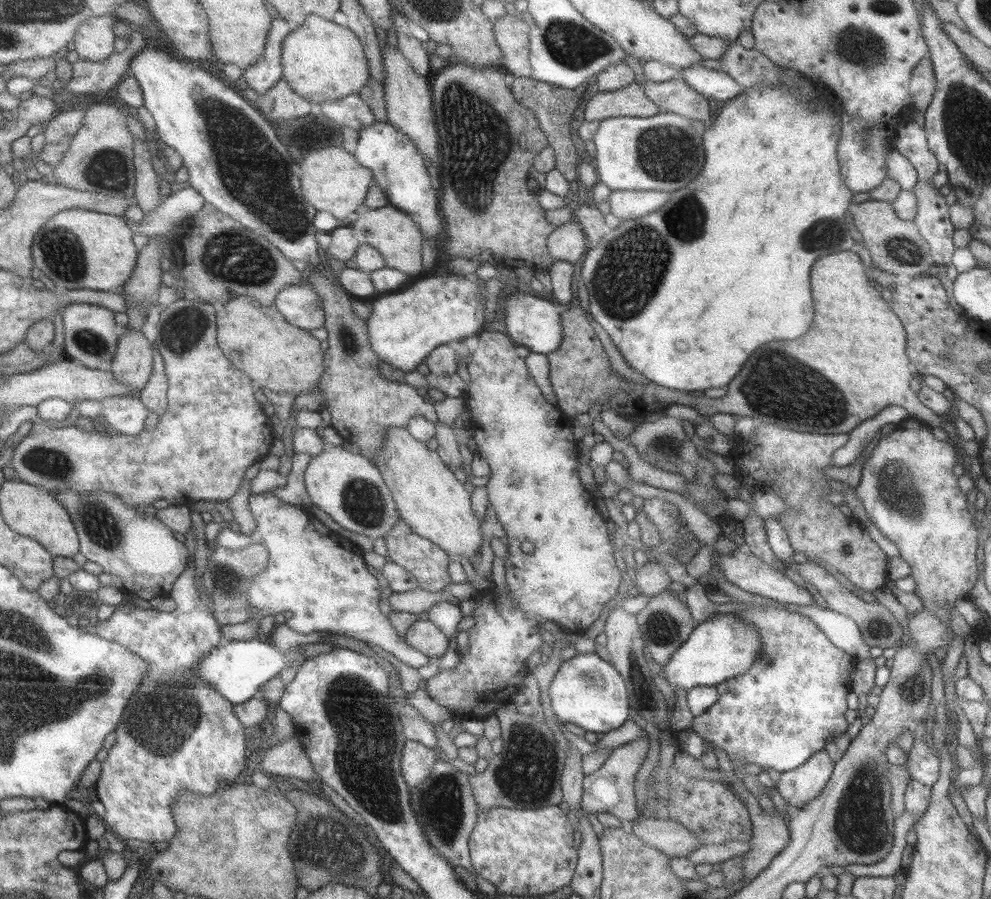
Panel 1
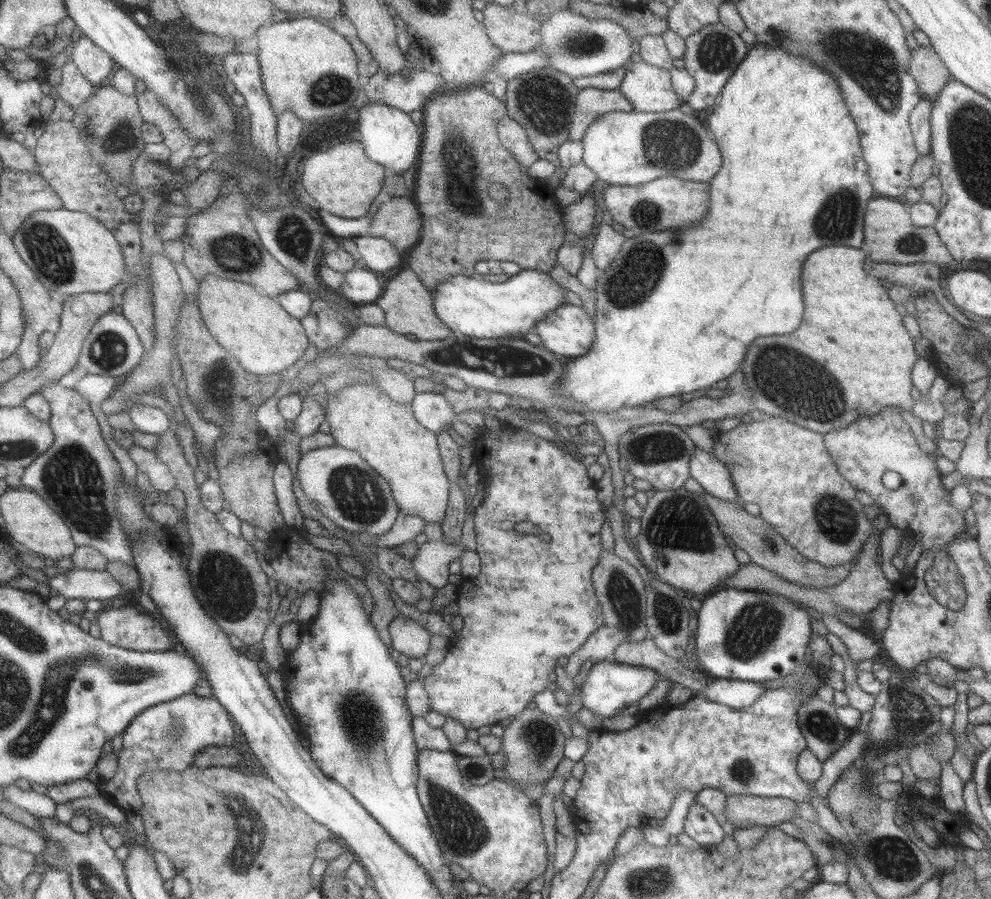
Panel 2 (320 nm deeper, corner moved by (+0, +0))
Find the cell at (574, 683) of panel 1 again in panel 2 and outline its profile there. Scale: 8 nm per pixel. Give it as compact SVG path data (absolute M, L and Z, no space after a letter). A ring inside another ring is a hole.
M612 660L593 661L589 673L581 685L580 697L582 706L595 712L601 718L621 714L633 702L645 696L657 682L658 672L643 665L614 663Z

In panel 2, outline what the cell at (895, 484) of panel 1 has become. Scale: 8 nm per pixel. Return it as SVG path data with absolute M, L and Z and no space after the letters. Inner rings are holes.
M885 407L879 412L867 417L859 417L843 428L830 430L823 433L823 447L829 453L829 459L836 466L837 472L854 489L865 491L874 502L882 508L883 514L888 518L889 526L907 530L909 536L921 536L923 550L934 550L934 557L937 560L951 559L946 553L946 544L955 536L961 533L963 526L963 512L959 512L949 502L949 491L943 487L937 472L935 458L938 452L927 455L919 449L911 430L903 417L893 408ZM888 470L897 472L901 478L899 487L889 490L881 485L881 475Z

